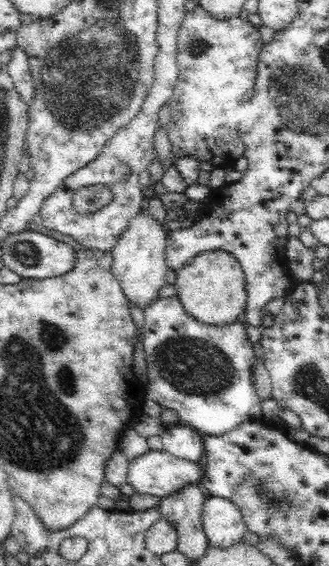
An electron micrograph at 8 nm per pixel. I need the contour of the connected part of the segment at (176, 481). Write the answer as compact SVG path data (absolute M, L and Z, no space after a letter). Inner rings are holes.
M149 449L145 454L132 458L128 462L126 483L138 494L163 499L165 496L172 495L173 492L179 492L181 488L185 488L184 484L195 483L197 479L202 478L203 464L204 462L181 460L164 450Z

